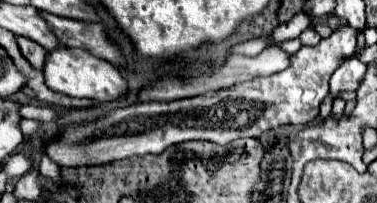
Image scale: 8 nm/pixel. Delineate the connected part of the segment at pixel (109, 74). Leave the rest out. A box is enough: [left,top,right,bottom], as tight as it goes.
[44,46,128,102]

